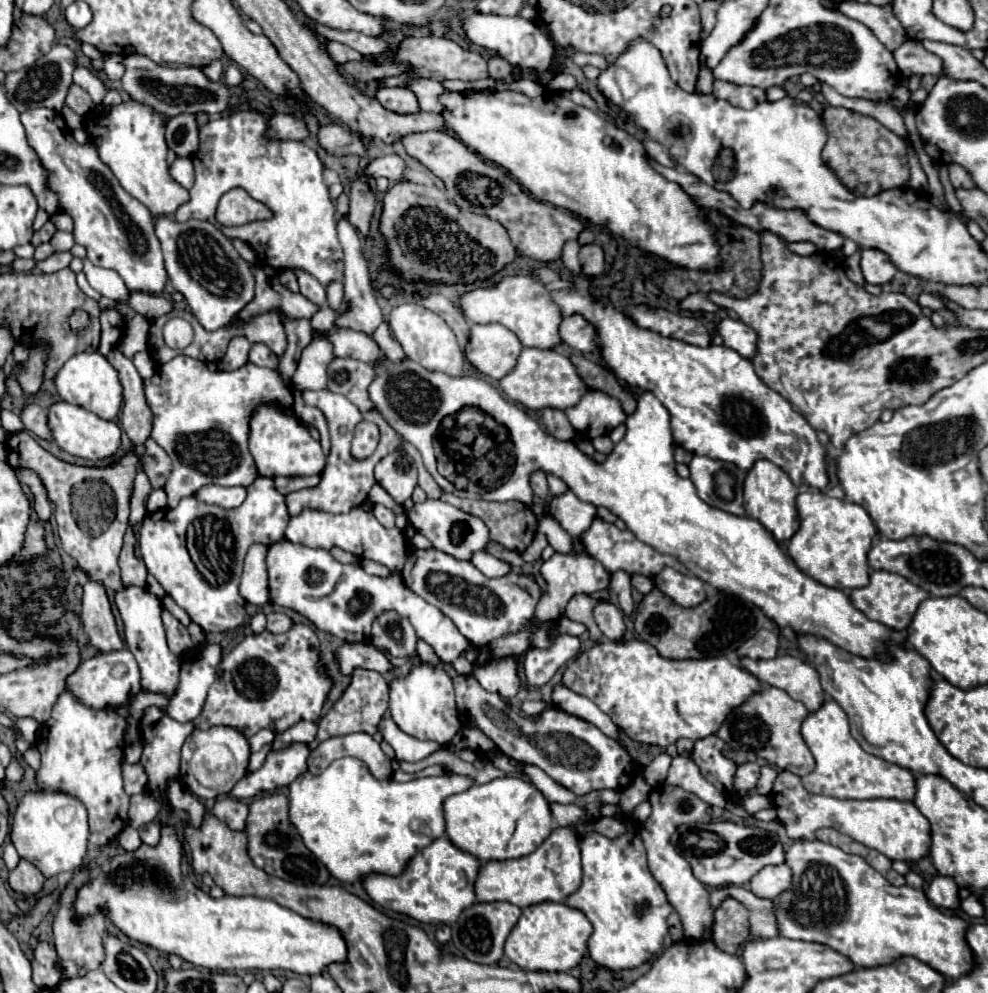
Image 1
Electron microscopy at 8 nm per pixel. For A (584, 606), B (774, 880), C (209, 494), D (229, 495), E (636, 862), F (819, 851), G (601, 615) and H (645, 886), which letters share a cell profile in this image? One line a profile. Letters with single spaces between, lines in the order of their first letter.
A
B
C D
E H
F
G

